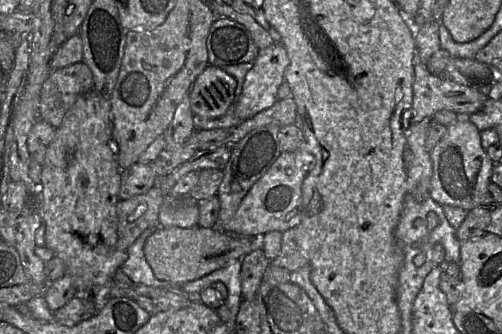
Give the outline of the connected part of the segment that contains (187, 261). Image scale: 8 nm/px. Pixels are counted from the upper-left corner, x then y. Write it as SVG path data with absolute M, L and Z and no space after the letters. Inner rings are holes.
M158 227L144 244L145 258L155 277L173 285L182 286L197 280L230 262L242 259L261 247L261 238L232 235L219 228Z

